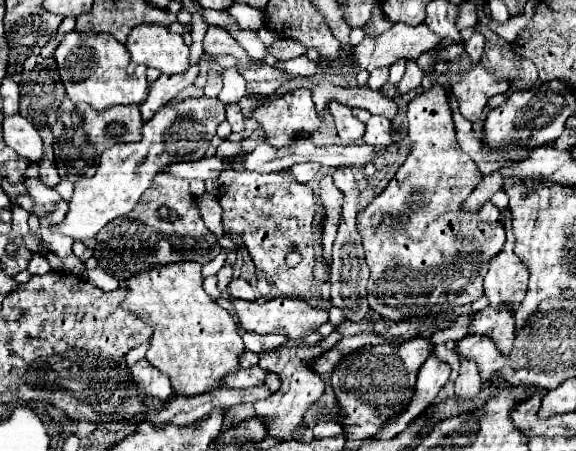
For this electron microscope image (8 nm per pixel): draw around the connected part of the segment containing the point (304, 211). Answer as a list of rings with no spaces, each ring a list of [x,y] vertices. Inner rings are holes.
[[[222,158],[222,160],[224,160],[224,168],[220,170],[218,180],[224,186],[224,194],[218,198],[218,202],[224,210],[222,222],[224,222],[226,234],[242,240],[254,266],[270,276],[270,280],[274,282],[274,286],[278,288],[280,294],[304,296],[312,286],[312,278],[314,278],[312,268],[314,268],[314,260],[318,254],[314,250],[314,246],[320,242],[320,224],[318,224],[320,222],[320,206],[318,206],[318,200],[316,200],[312,188],[296,182],[296,178],[292,174],[288,174],[288,170],[280,170],[280,172],[272,172],[272,174],[256,174],[250,170],[234,170],[232,166],[238,162],[234,158]],[[292,244],[298,246],[300,254],[302,254],[302,262],[296,268],[288,268],[284,262],[284,256]]]

